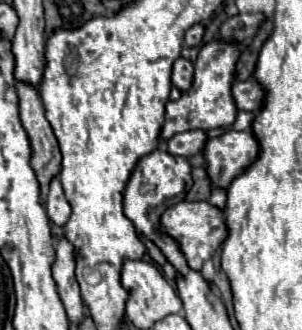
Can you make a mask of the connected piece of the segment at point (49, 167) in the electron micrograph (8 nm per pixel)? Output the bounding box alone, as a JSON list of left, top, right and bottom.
[16,81,62,199]

